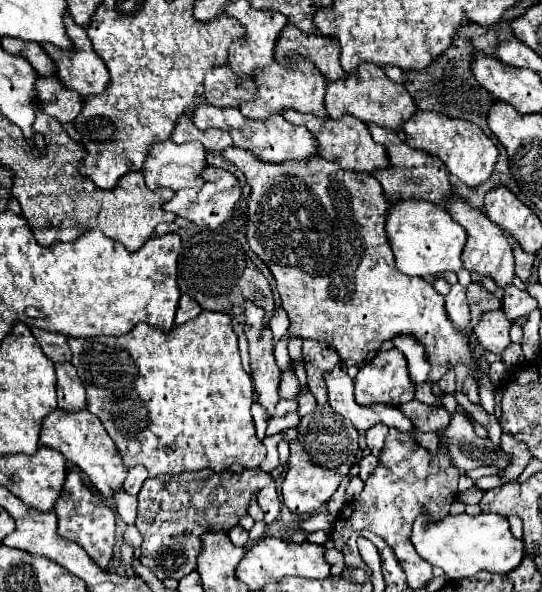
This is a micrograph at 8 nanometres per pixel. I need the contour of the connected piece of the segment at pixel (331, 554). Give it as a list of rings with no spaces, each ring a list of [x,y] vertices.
[[[327,550],[325,558],[327,558],[327,562],[331,564],[331,576],[341,576],[343,566],[345,566],[345,562],[343,562],[343,552],[341,552],[341,550]]]

